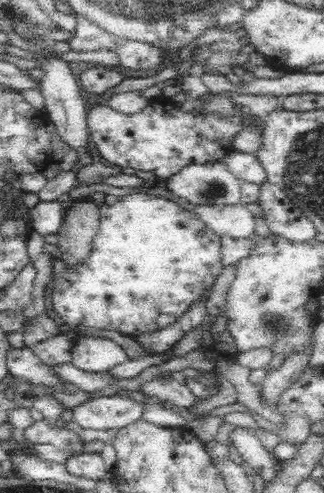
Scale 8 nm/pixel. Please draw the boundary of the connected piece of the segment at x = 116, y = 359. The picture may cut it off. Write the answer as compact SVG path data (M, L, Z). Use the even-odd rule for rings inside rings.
M99 336L77 338L72 342L71 351L70 362L76 368L95 373L109 371L129 360L122 346L110 338Z

